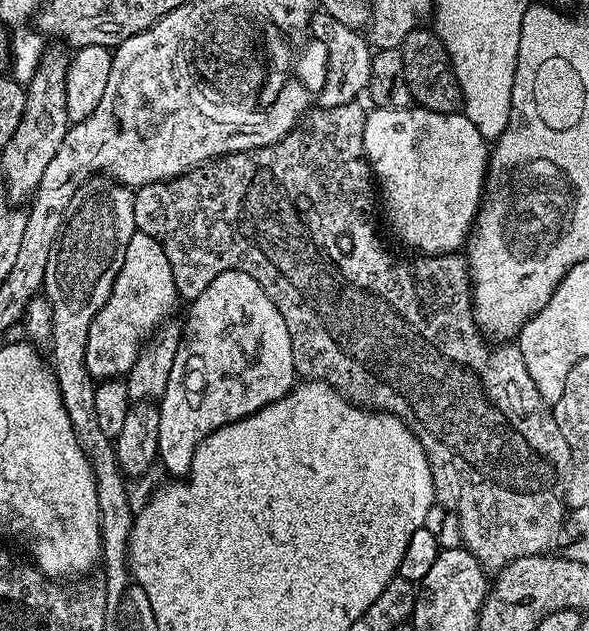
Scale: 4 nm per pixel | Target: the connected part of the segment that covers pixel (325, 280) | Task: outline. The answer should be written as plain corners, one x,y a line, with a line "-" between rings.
354,102
344,104
343,106
331,106
330,108
314,107
305,113
297,127
292,128
282,140
276,140
275,143
269,144
265,148
256,148
250,152
232,152
229,156
218,156
217,159
209,160
207,163
199,165
198,168
192,168
190,172
185,172
182,176
177,176
173,180
166,180
159,184
148,184
147,186
136,189
133,193
135,226
138,232
155,238
155,242
159,242
163,246
163,254
167,254
167,262
171,262
171,270
175,274
177,295
182,301
192,302
195,298
199,298
199,294
203,294
203,290
207,290
207,286
211,286
211,282
215,282
215,278
219,278
219,274
223,274
227,270
239,270
240,272
251,274
251,278
255,278
255,282
259,282
259,286
263,286
263,290
271,298
271,302
275,302
279,314
283,314
283,318
287,322
287,334
291,334
291,358
293,359
294,373
305,380
322,380
324,384
329,384
336,392
340,392
341,395
354,406
398,416
398,418
413,431
415,438
423,446
423,450
425,451
423,459
431,466
436,503
440,505
440,507
442,504
442,506
445,507
443,509
458,516
458,522
461,524
462,545
479,562
479,566
486,574
498,574
505,569
506,564
515,562
515,558
544,556
562,547
563,541
561,542
561,539
565,536
565,520
567,524
565,491
569,485
569,471
573,468
571,446
567,446
567,438
563,438
563,430
559,430
559,422
555,422
550,401
545,400
543,394
539,394
539,386
535,386
534,379
532,379
531,374
527,372
527,362
523,360
523,354
517,349
516,343
493,342
497,344
488,344
488,342
485,341
488,340
486,333
481,331
480,324
477,323
477,319
473,316
473,285
469,274
468,259
461,254
442,254
440,256
417,254
412,257
414,260
396,260
396,258
385,249
384,242
377,237
379,192
375,187
375,177
369,168
368,160
365,158
365,147
363,146
363,126
365,125
367,112
366,109
361,109
359,105
360,103

